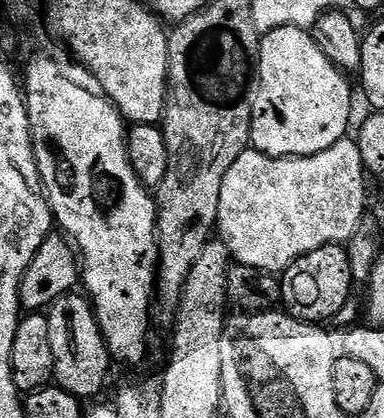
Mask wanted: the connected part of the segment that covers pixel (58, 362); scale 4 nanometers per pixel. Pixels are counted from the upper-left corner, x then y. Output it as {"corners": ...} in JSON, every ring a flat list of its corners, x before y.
{"corners":[[72,291,57,298,49,306,46,318,49,323,49,344,53,347,54,384,75,397,86,399,95,397,102,391,103,384,107,381,107,372,113,366,113,358,99,330,90,300,83,295,78,297,77,294,78,292]]}

